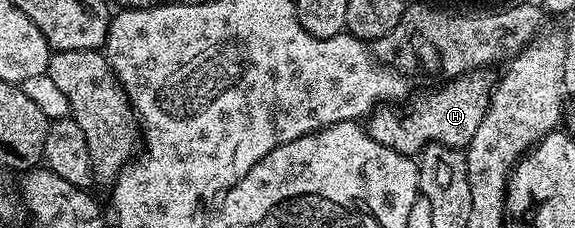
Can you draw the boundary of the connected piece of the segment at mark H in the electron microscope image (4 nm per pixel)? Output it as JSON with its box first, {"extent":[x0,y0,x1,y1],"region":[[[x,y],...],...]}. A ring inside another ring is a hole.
{"extent":[366,70,493,157],"region":[[[483,70],[470,71],[447,80],[445,87],[420,95],[412,107],[404,105],[381,105],[367,116],[366,126],[374,141],[382,141],[390,149],[409,157],[419,156],[431,143],[444,143],[447,147],[467,148],[474,137],[482,117],[486,117],[488,100],[492,97],[493,76]]]}

